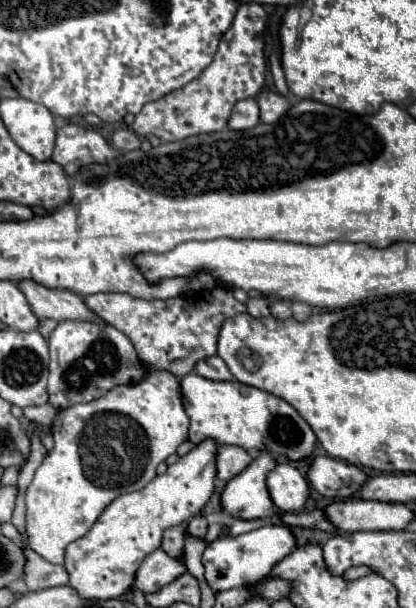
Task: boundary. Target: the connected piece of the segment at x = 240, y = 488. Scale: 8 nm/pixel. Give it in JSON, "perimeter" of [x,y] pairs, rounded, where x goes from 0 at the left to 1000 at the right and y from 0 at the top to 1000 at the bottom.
{"perimeter":[[[625,745],[577,781],[553,788],[534,808],[534,837],[553,850],[587,857],[649,854],[659,827],[639,804],[639,781],[663,765],[649,745]]]}

